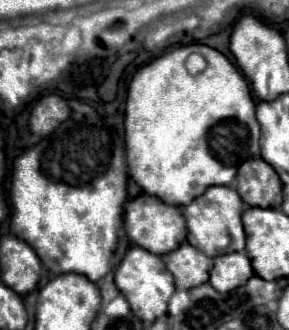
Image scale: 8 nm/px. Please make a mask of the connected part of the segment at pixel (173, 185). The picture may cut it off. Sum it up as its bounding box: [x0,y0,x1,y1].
[125,43,259,207]

